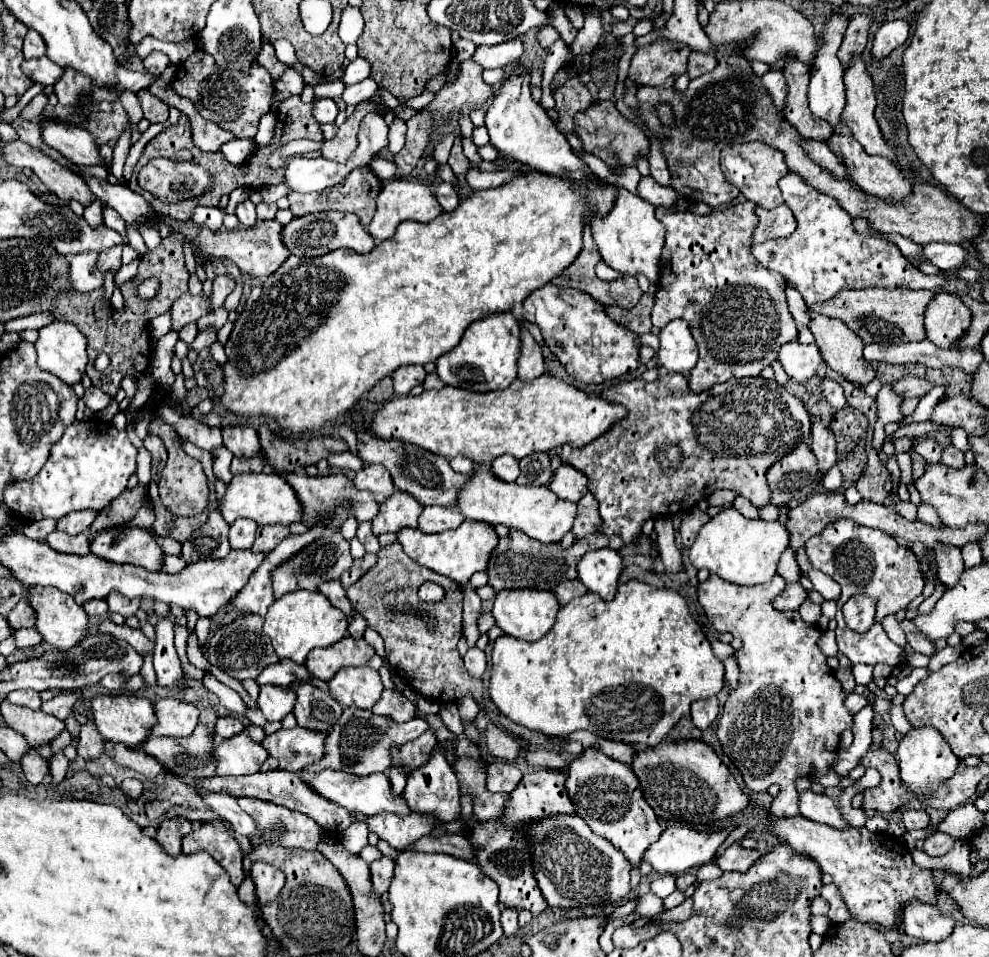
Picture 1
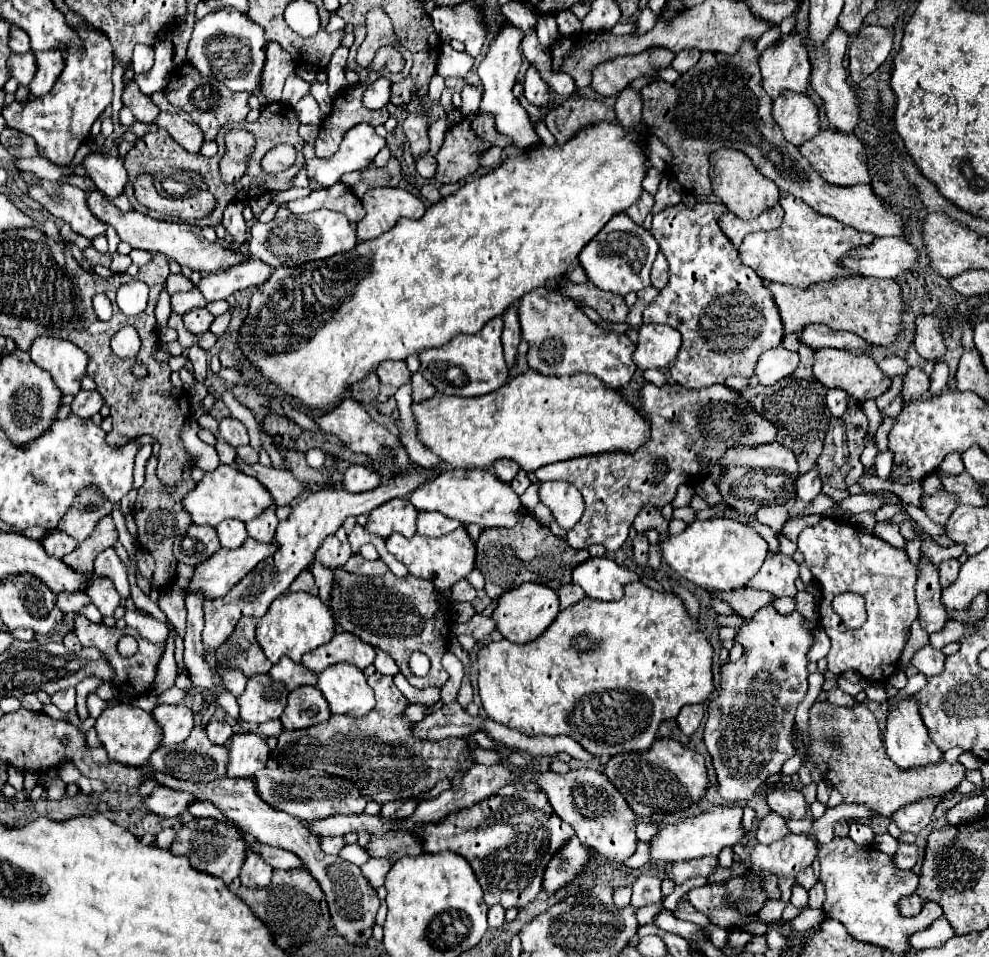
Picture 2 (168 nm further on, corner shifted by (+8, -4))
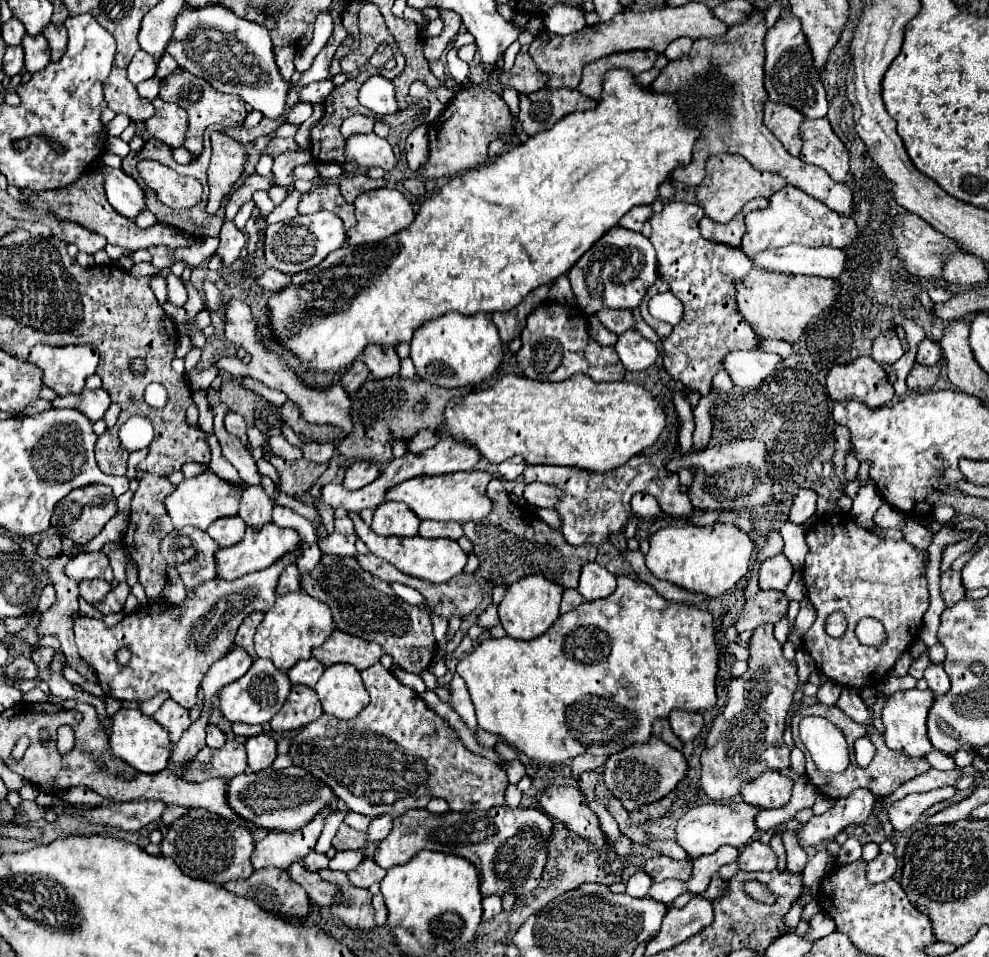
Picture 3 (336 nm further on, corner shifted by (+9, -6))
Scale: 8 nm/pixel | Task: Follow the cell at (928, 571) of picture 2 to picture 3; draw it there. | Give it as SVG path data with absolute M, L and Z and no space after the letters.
M905 521L907 527L905 527L905 539L913 545L913 547L921 547L923 553L927 553L929 545L933 543L933 533L927 529L927 527L921 527L917 521Z

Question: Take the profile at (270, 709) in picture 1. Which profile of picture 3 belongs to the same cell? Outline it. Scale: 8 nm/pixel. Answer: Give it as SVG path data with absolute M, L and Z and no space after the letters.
M255 659L251 669L237 679L237 683L229 683L229 687L221 689L219 709L231 723L267 723L283 707L289 691L291 681L285 671L277 669L273 663L269 663L269 659Z

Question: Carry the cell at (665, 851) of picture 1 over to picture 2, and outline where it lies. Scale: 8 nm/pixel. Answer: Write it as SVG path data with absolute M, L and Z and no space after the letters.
M710 807L694 817L684 819L680 825L668 825L652 839L650 851L652 859L660 863L674 863L674 861L690 861L700 859L706 855L718 855L722 847L732 847L740 843L744 837L742 829L742 807Z

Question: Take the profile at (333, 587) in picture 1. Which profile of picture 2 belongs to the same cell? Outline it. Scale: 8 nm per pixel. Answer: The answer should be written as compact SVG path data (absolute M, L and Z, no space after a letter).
M304 569L304 571L294 579L294 583L290 585L290 591L306 591L306 593L314 593L314 595L316 595L314 577L310 575L308 569Z

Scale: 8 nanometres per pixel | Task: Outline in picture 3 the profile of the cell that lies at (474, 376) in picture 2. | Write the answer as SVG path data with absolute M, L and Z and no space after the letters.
M449 313L439 319L421 325L411 341L411 359L415 363L417 375L433 385L455 389L455 387L479 387L497 373L503 361L503 343L499 339L497 327L491 321L491 315L477 313L463 317L461 313Z

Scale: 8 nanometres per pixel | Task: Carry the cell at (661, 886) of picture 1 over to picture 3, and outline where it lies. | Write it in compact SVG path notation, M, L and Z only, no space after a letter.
M639 869L639 871L627 881L627 895L635 897L635 899L643 899L643 897L647 897L651 883L653 883L653 881L649 879L649 875L647 875L643 869Z

